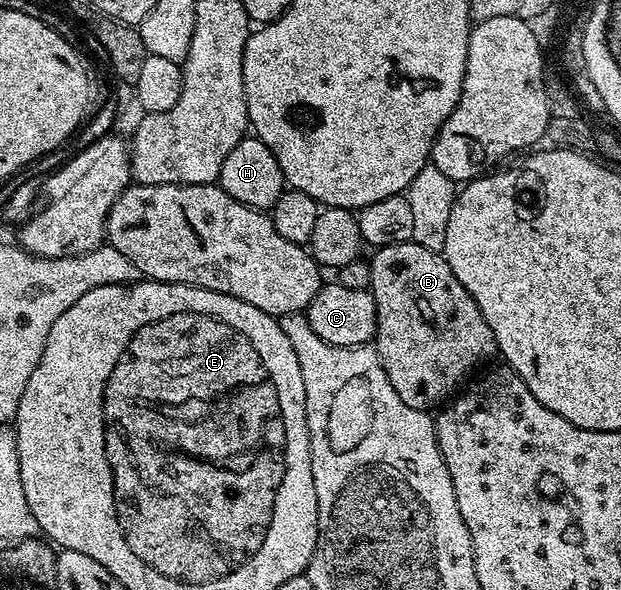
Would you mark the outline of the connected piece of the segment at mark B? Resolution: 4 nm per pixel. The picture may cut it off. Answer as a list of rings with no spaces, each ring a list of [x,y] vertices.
[[[414,241],[401,245],[380,247],[370,256],[371,295],[375,298],[375,337],[373,346],[393,385],[394,392],[405,405],[419,410],[432,410],[436,403],[442,404],[455,392],[457,385],[477,366],[495,355],[497,348],[489,321],[481,317],[477,301],[453,277],[449,261],[440,252],[425,249]]]

